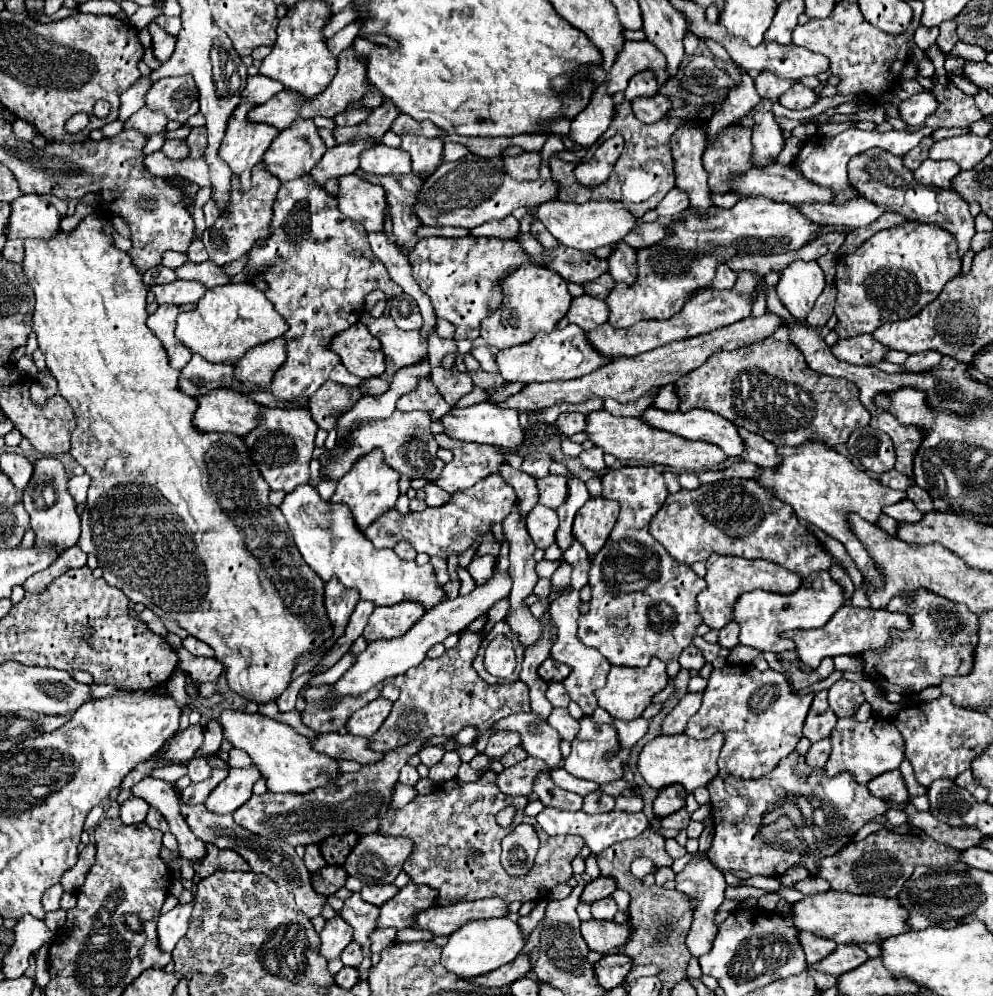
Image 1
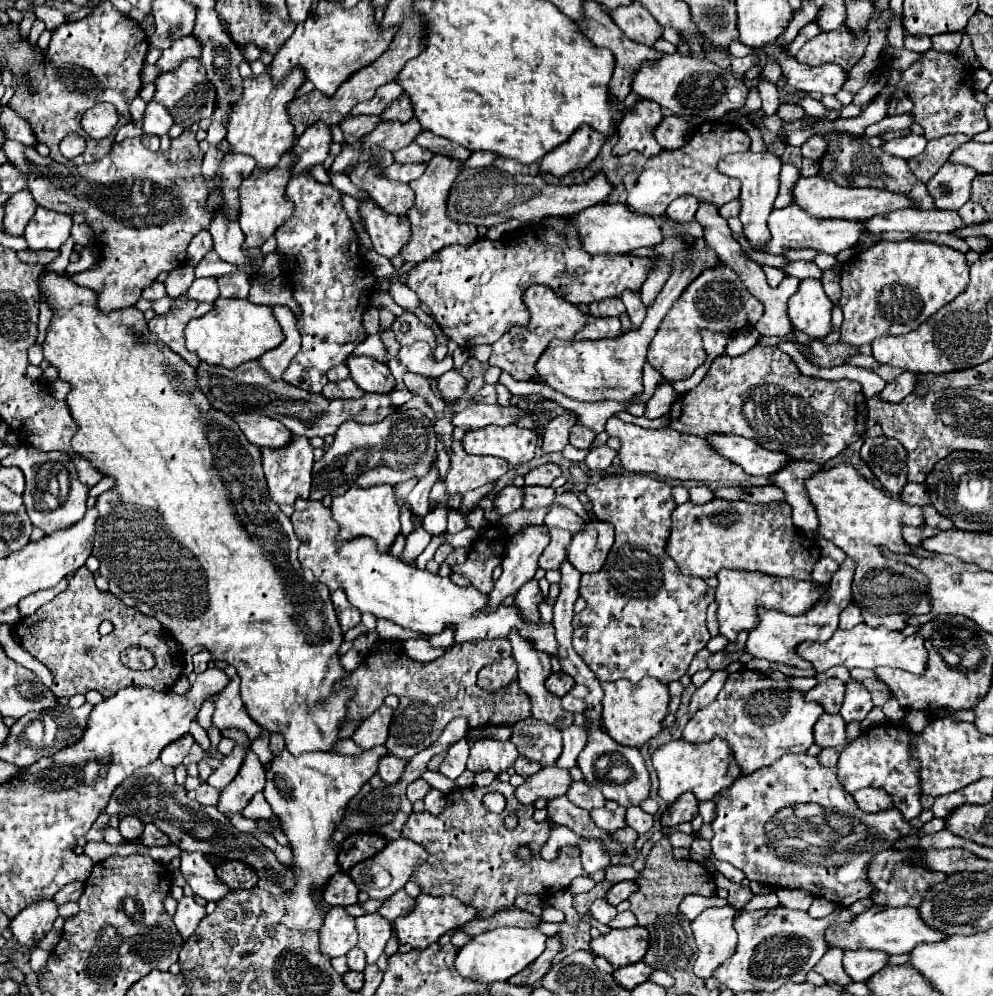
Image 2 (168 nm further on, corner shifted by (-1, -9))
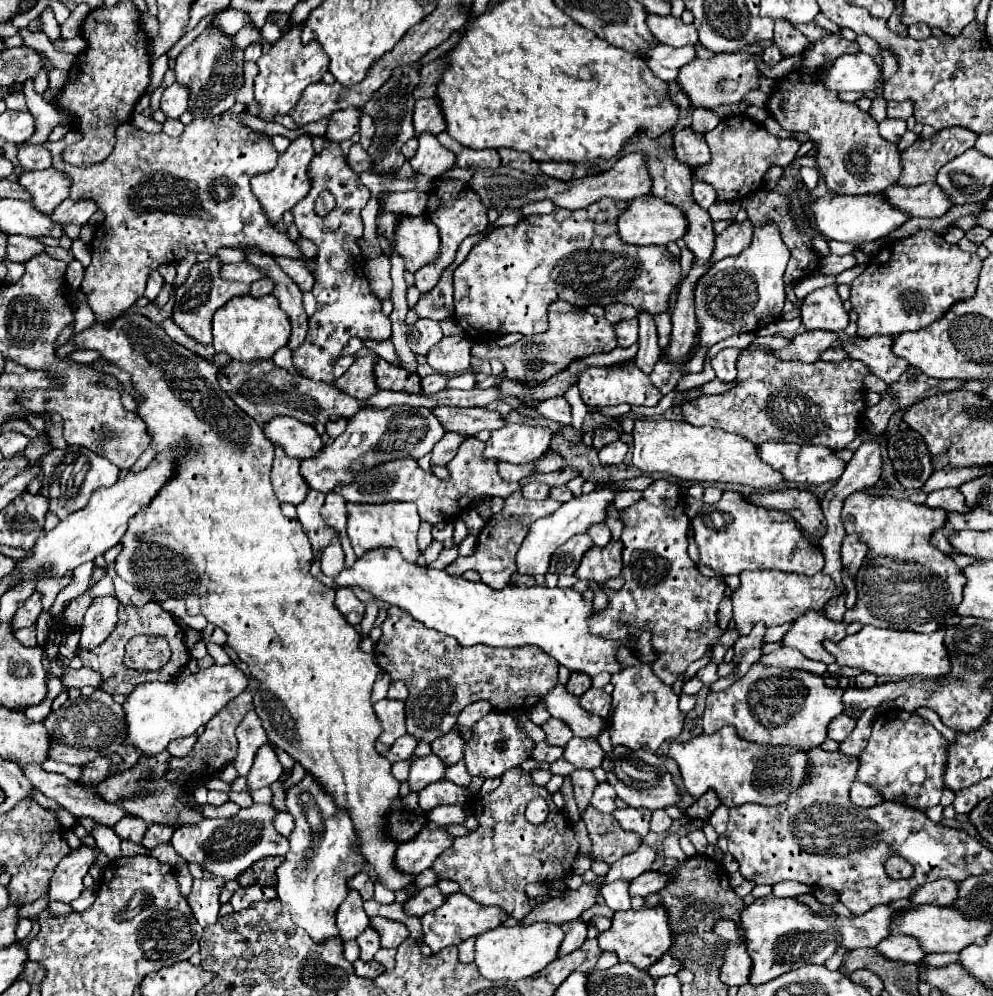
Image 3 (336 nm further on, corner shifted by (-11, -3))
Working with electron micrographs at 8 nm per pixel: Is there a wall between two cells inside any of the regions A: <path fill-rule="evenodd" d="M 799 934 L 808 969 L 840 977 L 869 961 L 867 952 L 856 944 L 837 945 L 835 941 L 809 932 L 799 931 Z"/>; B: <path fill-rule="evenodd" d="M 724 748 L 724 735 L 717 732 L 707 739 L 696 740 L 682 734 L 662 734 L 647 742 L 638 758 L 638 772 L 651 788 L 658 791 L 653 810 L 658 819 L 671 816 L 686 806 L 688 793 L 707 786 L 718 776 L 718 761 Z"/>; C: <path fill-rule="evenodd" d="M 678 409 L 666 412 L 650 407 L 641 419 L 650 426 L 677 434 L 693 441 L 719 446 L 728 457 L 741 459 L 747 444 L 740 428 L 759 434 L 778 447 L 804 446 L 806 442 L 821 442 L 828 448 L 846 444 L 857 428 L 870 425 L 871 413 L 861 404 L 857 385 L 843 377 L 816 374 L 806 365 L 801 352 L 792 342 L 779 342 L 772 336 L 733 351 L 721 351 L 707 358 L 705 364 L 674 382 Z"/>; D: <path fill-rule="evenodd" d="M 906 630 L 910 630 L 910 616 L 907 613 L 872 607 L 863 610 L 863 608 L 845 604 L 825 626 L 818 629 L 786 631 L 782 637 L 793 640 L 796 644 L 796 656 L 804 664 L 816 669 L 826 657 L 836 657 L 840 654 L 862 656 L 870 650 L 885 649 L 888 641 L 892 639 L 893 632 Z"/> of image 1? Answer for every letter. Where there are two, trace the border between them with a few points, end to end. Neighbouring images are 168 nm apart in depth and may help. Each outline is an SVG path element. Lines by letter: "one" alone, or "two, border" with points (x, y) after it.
A: two, border (838, 945), (821, 961), (808, 965)
B: two, border (659, 790), (666, 785), (680, 784), (688, 792)
C: two, border (677, 409), (681, 412), (694, 408), (715, 411), (740, 427)
D: one

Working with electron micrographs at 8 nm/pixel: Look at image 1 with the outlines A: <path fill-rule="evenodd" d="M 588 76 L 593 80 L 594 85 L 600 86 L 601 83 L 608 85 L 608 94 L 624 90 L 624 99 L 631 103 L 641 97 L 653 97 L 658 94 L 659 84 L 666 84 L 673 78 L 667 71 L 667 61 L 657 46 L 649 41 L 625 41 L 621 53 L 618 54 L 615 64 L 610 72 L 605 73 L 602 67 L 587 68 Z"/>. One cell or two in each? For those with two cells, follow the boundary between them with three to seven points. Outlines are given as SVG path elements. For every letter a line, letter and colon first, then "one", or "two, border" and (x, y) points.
A: two, border (657, 85), (652, 74), (648, 70), (643, 70), (628, 82), (625, 90)

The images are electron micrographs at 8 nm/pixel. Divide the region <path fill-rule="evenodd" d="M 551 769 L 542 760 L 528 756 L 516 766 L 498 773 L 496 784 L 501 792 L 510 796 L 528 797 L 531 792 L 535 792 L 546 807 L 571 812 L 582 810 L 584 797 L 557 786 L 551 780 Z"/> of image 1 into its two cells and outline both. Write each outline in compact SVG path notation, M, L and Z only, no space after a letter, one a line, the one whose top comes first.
M528 756L516 766L505 768L498 773L496 784L501 792L510 796L528 797L533 792L533 784L541 773L550 773L552 767L540 759Z
M541 773L540 777L536 778L533 792L539 796L538 800L543 803L543 806L571 812L582 810L584 797L561 789L551 780L550 773Z

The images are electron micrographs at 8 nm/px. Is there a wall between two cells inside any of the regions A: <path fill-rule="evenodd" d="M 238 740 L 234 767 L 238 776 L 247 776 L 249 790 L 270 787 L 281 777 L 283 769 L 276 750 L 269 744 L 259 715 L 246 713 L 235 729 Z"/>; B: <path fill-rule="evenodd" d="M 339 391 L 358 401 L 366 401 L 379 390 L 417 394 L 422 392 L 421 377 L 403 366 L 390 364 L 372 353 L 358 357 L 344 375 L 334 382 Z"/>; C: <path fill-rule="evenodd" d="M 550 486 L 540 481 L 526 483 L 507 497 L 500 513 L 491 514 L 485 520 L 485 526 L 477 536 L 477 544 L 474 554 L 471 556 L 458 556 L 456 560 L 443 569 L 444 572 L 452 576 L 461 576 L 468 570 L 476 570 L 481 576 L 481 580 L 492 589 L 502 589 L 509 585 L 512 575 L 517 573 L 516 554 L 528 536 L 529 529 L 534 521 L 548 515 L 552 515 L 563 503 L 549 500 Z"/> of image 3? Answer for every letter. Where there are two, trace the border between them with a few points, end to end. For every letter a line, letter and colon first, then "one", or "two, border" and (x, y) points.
A: two, border (268, 743), (265, 742), (256, 751), (252, 764), (246, 773), (247, 775)
B: two, border (379, 360), (374, 366), (375, 382), (379, 389)
C: two, border (521, 488), (520, 490), (525, 498), (548, 500)

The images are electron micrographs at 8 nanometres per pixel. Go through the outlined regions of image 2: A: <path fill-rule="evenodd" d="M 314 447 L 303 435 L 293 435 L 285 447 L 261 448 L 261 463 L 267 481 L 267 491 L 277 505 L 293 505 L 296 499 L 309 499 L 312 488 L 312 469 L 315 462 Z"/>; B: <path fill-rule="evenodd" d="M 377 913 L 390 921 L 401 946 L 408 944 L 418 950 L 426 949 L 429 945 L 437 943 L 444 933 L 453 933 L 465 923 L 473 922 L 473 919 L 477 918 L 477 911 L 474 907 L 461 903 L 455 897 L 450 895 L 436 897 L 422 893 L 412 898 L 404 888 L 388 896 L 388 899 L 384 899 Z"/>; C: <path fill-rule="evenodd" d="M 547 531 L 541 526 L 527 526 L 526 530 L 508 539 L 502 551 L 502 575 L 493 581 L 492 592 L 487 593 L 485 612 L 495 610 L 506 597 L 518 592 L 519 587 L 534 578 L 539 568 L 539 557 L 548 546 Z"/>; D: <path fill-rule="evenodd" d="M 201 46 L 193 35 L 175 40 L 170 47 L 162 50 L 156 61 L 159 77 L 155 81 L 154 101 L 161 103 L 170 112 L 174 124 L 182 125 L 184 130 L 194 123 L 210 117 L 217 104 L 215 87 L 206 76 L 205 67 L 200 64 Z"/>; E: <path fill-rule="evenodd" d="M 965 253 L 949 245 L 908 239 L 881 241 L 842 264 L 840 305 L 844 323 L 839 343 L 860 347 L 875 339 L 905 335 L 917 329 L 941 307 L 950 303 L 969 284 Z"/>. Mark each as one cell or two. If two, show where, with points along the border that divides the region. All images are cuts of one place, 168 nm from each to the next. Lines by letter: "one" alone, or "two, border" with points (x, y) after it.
A: one
B: two, border (415, 898), (412, 909), (407, 914), (397, 917), (392, 924)
C: one
D: two, border (198, 59), (187, 58), (172, 71), (159, 74)
E: one

